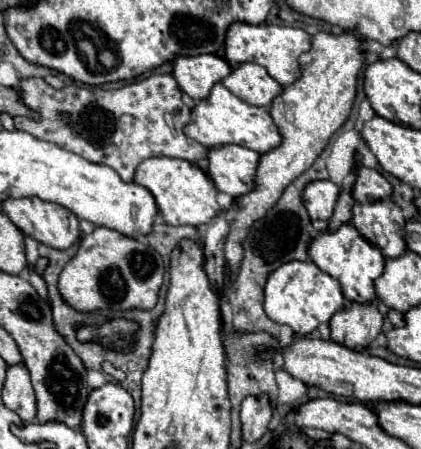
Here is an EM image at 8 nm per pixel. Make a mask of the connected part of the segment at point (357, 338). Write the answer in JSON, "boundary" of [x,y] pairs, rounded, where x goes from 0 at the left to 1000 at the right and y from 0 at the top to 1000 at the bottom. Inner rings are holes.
{"boundary":[[[831,675],[784,710],[789,759],[817,773],[874,773],[907,742],[912,702],[893,675]]]}

